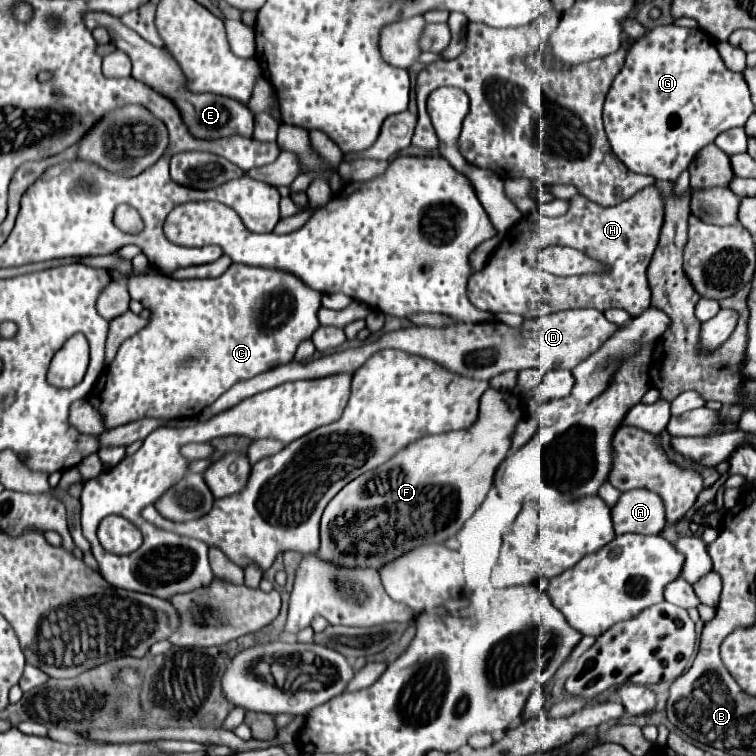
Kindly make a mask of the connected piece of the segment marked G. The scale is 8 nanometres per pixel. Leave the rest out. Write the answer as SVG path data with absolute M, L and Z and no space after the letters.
M676 25L654 27L642 39L636 39L626 53L622 71L616 75L606 101L604 125L614 155L632 171L652 175L656 181L676 181L688 169L692 157L708 143L732 129L742 127L754 113L748 85L742 73L730 71L716 51L714 39L702 29L680 29Z

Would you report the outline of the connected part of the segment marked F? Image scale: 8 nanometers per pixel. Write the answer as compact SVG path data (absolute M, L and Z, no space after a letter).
M486 389L480 397L478 405L478 419L470 425L470 429L440 433L440 435L428 435L422 439L416 439L402 451L398 451L392 459L388 459L384 465L362 473L354 481L350 481L326 507L322 515L322 527L320 527L320 549L318 555L322 559L330 559L338 565L350 567L350 565L368 565L374 569L380 569L388 561L394 561L396 557L404 555L406 551L422 545L422 543L444 543L448 537L454 537L460 527L474 515L478 507L478 495L486 491L486 487L492 487L494 471L504 461L516 423L523 418L521 401L517 395L510 395L510 405L502 391Z

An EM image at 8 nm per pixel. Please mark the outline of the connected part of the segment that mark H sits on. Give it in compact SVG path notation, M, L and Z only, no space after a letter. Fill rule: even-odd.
M656 185L638 191L634 197L616 207L598 207L582 195L568 201L570 207L562 217L544 217L540 213L526 215L506 233L482 271L468 279L466 295L474 307L488 313L516 313L524 319L550 315L564 309L592 307L606 311L610 307L624 307L630 317L642 315L650 307L650 287L646 269L658 245L664 223L664 199ZM550 245L566 245L596 255L598 261L608 263L610 271L600 277L556 277L542 271L536 263L536 251Z

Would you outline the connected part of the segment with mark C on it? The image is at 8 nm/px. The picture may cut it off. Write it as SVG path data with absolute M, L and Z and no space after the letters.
M232 263L226 273L216 279L178 281L168 275L148 273L132 277L128 292L150 311L148 325L138 335L126 339L114 361L102 371L96 387L88 393L88 403L100 413L104 427L114 429L144 417L152 419L194 419L204 407L212 405L232 385L252 379L258 373L290 363L300 341L310 339L318 329L318 309L322 295L308 289L306 283L286 275L286 271L266 271L266 267L250 267Z

